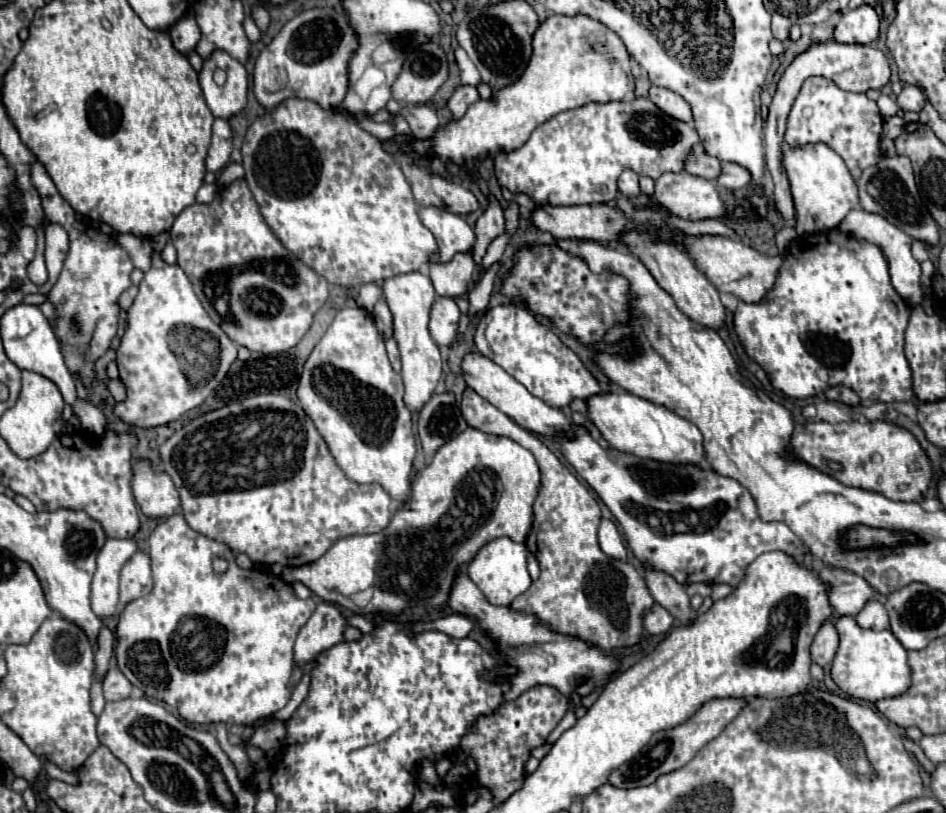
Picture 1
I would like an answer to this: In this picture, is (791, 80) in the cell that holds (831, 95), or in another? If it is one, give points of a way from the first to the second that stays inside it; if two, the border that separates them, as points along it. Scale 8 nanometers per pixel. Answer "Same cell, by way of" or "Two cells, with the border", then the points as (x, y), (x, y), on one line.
Two cells, with the border (785, 136), (788, 115), (792, 105), (802, 85), (811, 76), (824, 76), (826, 79), (833, 81), (836, 87), (844, 91), (866, 94)

